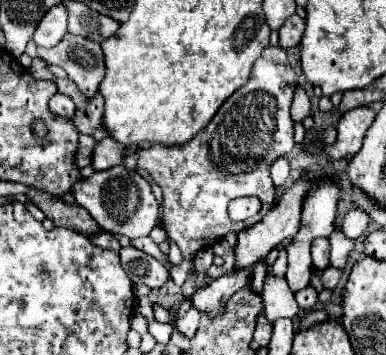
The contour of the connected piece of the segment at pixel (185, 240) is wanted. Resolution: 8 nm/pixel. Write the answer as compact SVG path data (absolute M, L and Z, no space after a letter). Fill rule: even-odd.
M264 58L256 60L256 66L252 66L252 74L248 82L220 106L220 114L212 118L212 122L192 138L192 142L184 146L152 146L152 148L138 148L138 168L146 170L150 178L162 188L164 194L164 216L162 216L162 226L168 232L168 236L178 244L182 250L184 258L194 258L202 248L212 246L214 242L222 240L226 234L234 232L238 234L240 230L252 226L256 220L264 218L268 210L274 206L274 196L276 188L270 178L270 166L276 158L288 154L294 148L294 138L292 138L292 118L290 118L290 102L292 94L296 90L296 74L290 64L274 64ZM240 196L256 196L262 202L262 210L258 216L248 218L244 222L234 222L228 218L228 202Z

